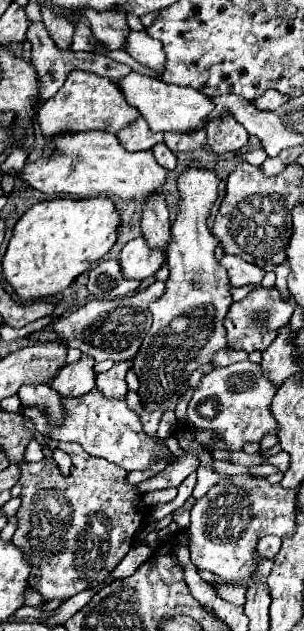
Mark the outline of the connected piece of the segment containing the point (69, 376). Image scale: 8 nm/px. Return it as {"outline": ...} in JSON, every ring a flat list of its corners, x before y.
{"outline":[[82,356,78,360,78,364,66,364,58,376,50,382,50,386,66,398,78,398,88,394,94,388,94,360,90,360,90,356]]}

